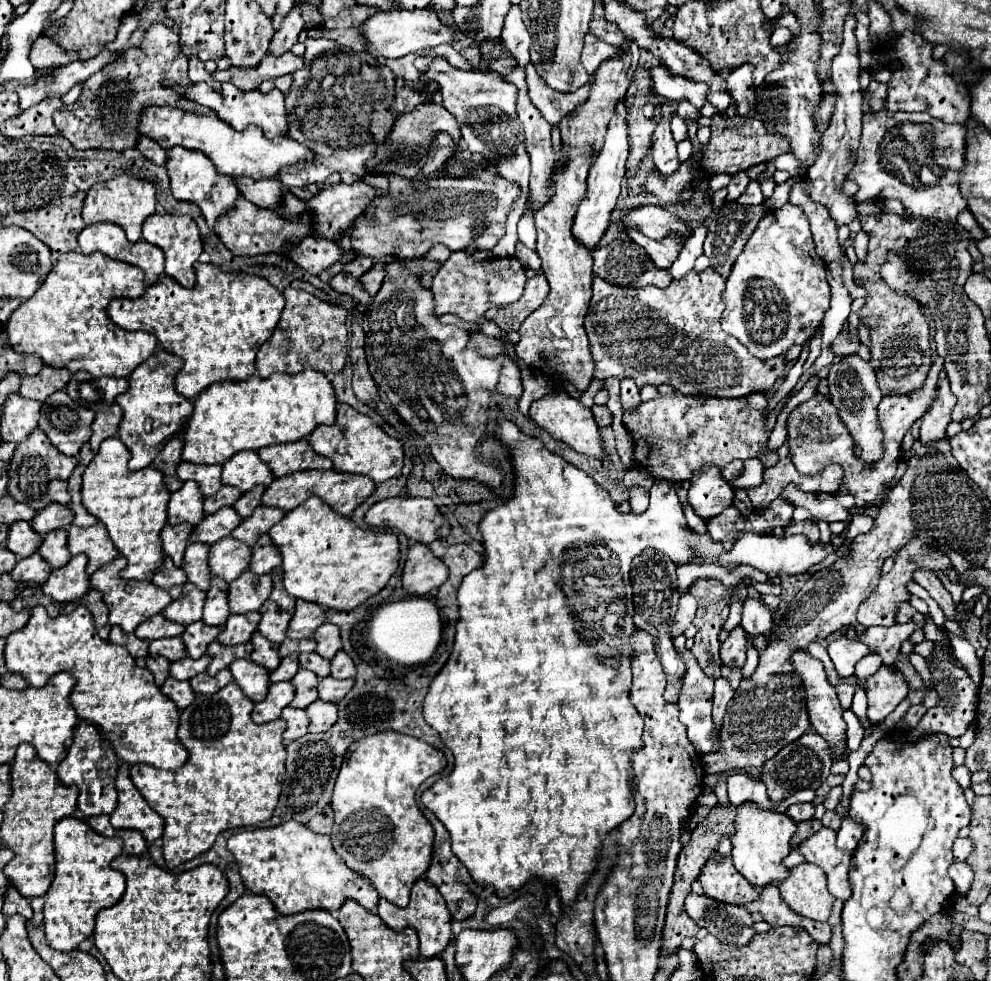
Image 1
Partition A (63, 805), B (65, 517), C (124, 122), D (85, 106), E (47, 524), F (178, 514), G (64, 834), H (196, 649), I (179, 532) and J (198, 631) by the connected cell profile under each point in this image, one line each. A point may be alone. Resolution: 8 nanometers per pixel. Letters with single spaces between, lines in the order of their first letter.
A
B E
C D
F
G
H J
I

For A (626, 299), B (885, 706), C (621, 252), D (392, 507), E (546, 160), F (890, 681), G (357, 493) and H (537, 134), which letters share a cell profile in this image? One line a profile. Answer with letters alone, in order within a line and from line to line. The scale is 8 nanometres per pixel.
A
B F
C
D
E H
G

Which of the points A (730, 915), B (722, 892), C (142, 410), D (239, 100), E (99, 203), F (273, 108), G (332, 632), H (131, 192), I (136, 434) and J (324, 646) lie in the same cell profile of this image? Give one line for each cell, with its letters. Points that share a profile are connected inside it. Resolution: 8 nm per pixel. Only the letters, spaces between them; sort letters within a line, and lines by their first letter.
A
B
C I
D F
E H
G J

